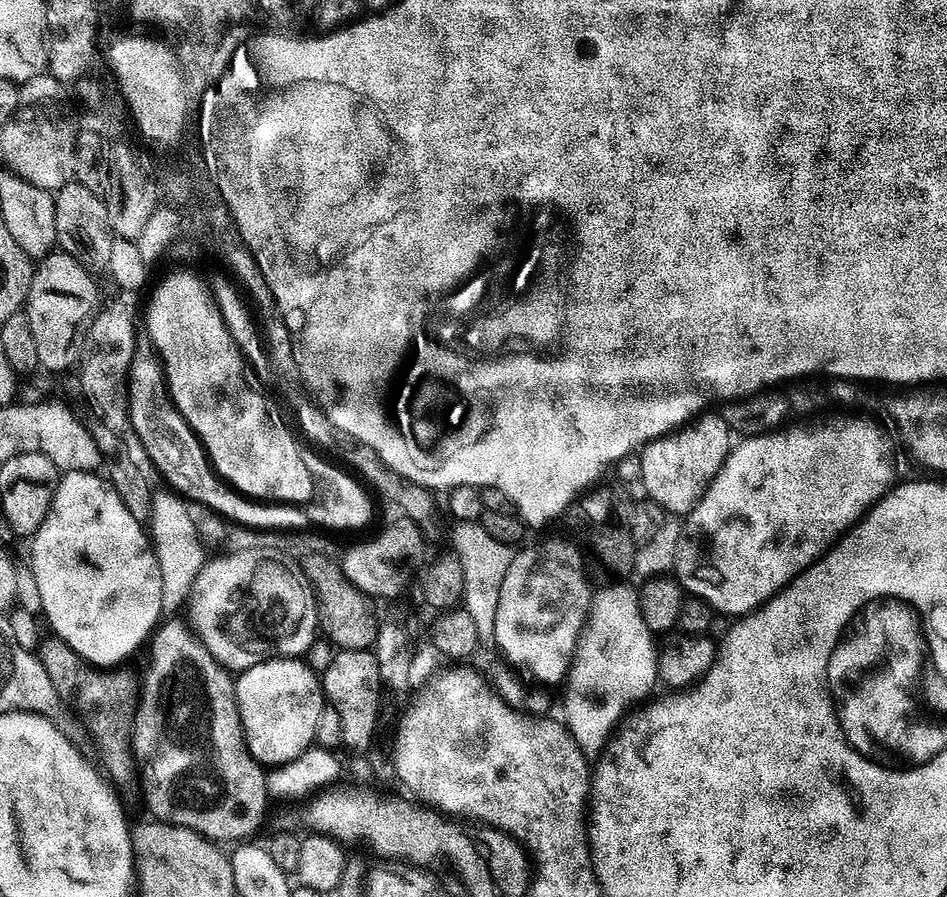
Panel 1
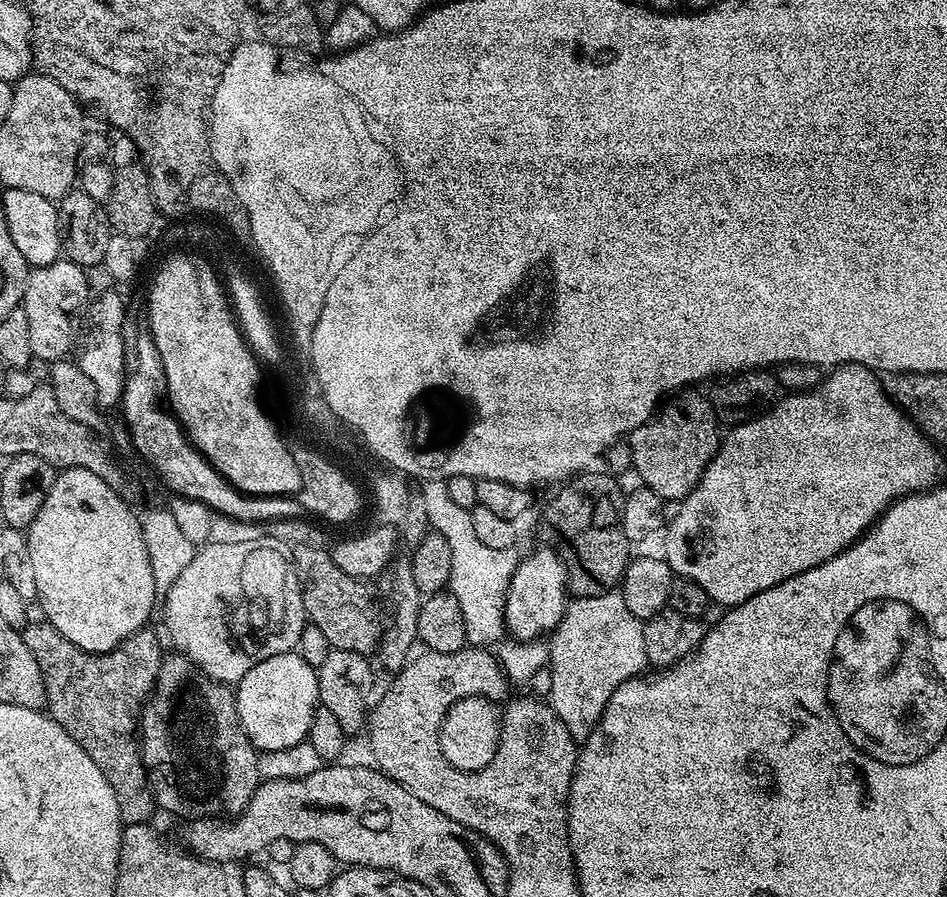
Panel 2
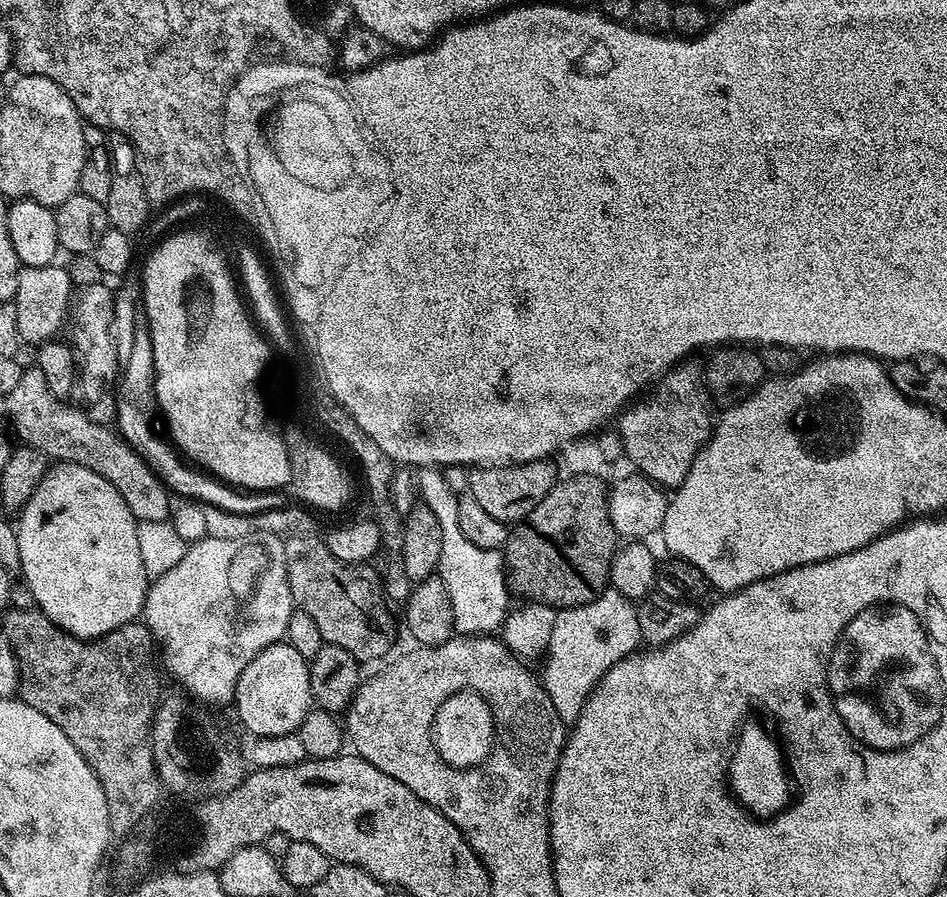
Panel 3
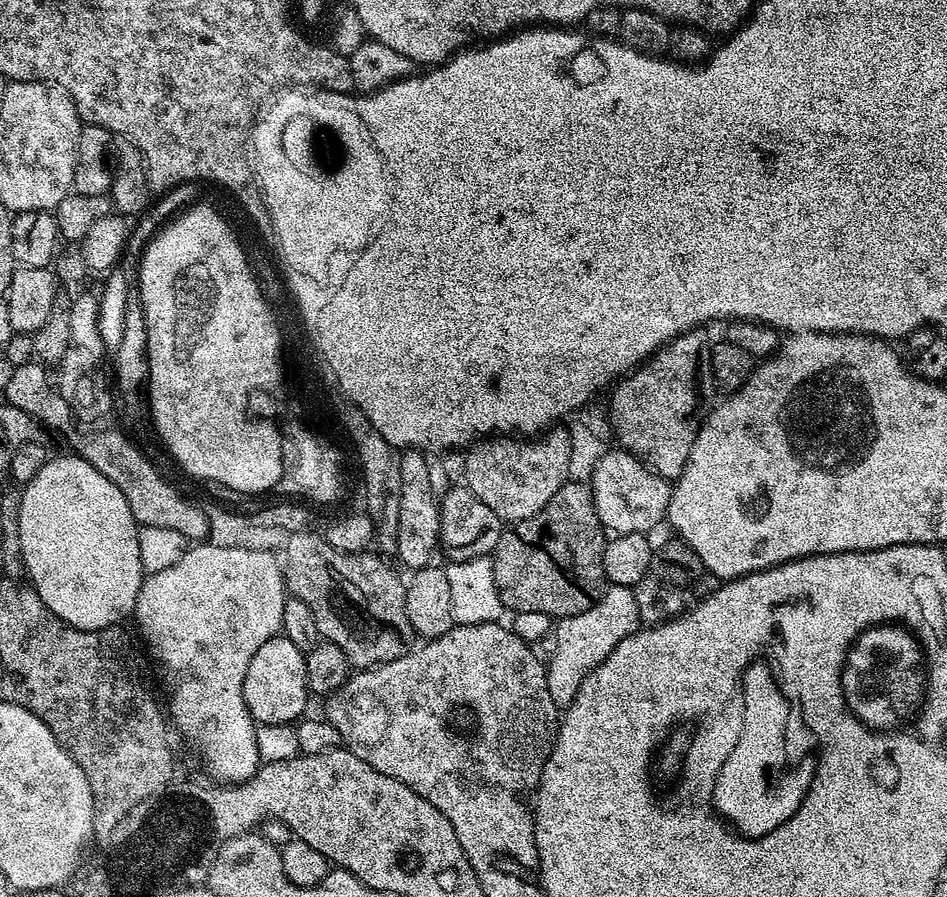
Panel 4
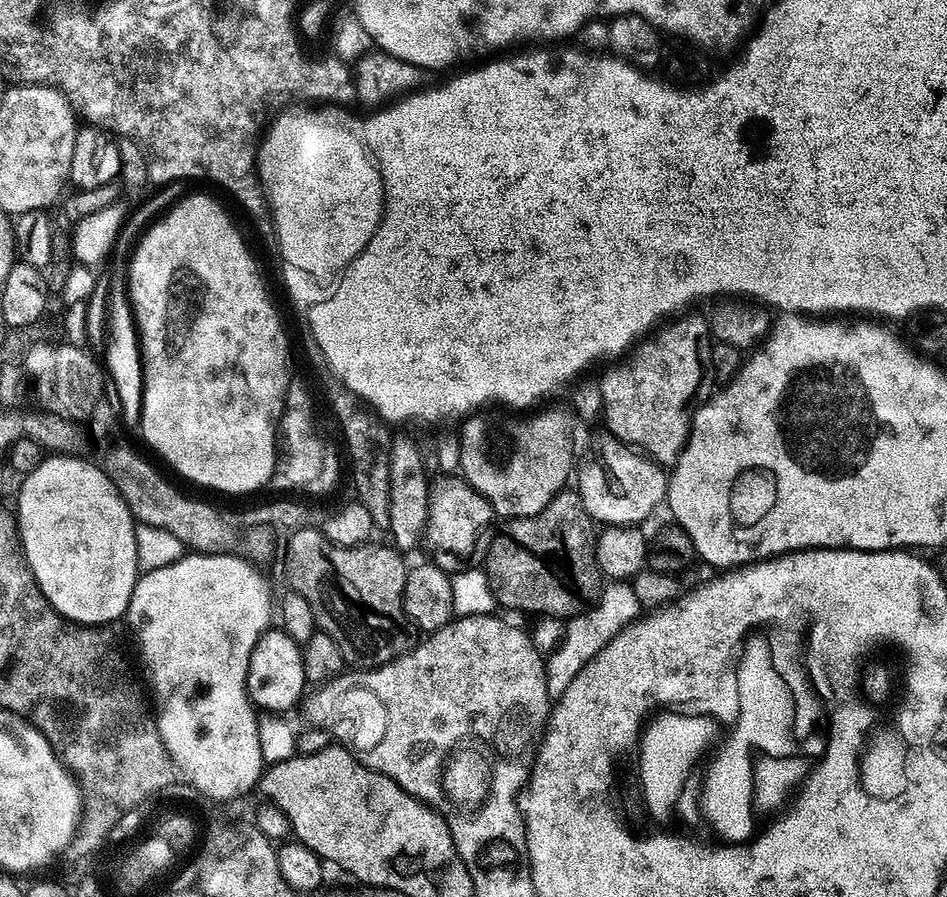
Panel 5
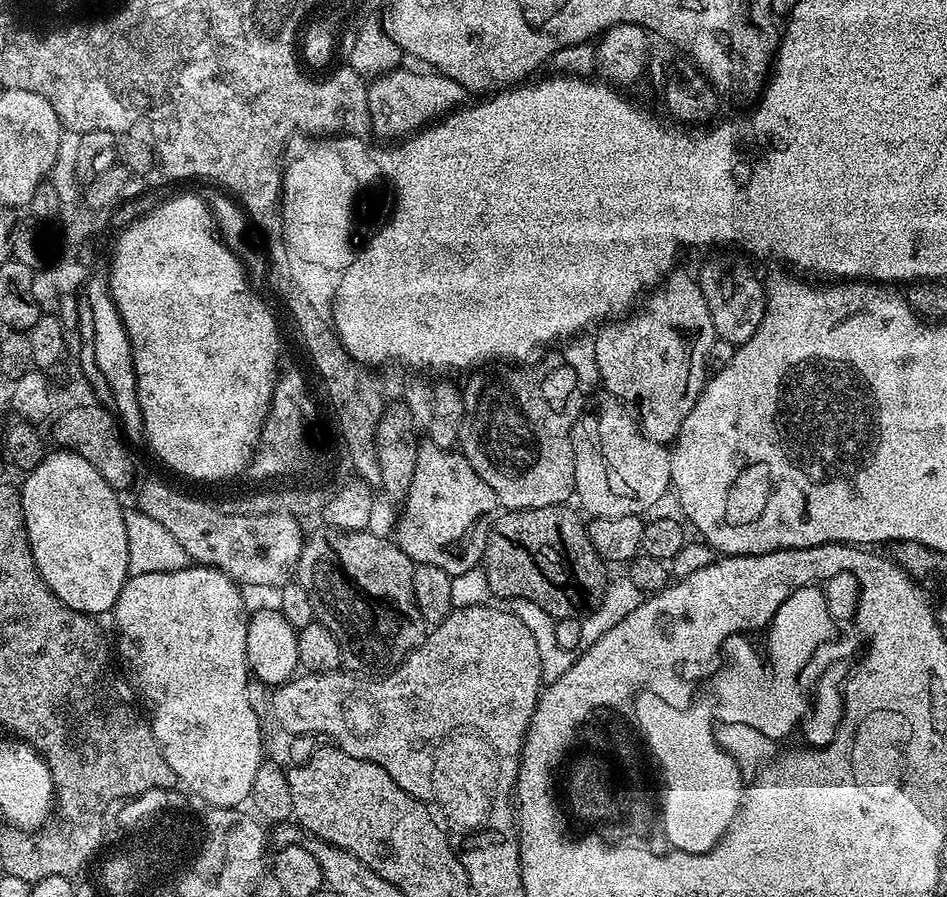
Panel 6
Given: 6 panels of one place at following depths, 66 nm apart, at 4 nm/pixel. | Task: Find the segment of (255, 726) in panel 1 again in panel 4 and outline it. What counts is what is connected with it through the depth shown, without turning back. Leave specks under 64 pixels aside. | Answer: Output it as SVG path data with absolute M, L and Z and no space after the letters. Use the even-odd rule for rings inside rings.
M282 634L270 637L250 658L244 679L244 707L257 725L292 724L305 715L310 693L306 682L305 653Z

